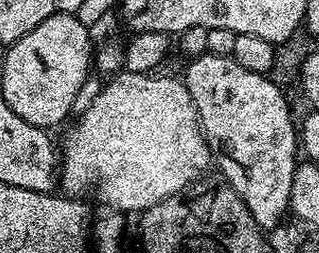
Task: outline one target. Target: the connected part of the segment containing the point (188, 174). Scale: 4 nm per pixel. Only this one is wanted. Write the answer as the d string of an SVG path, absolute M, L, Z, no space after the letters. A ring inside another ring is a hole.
M122 71L116 75L110 76L108 80L102 84L101 90L95 97L94 103L87 108L82 114L75 117L74 125L65 133L65 138L59 141L59 185L68 196L78 199L84 198L84 193L89 193L92 189L97 189L97 197L113 211L120 211L122 214L134 215L140 214L142 211L155 207L155 203L159 203L168 197L175 197L186 192L185 188L204 171L208 165L211 165L211 154L209 145L201 132L201 127L197 119L197 109L193 106L191 95L187 91L184 80L180 76L177 77L155 77L152 72L148 73L131 73Z

